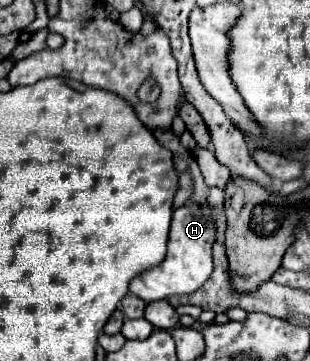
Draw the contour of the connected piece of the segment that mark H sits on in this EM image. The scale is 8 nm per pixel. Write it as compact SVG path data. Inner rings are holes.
M189 201L179 209L175 209L165 261L149 269L147 273L135 277L129 283L129 291L141 297L145 303L151 303L159 299L169 299L171 295L189 295L201 289L203 283L213 273L213 243L217 241L215 211L217 209L211 207L209 203L197 205L195 201Z

